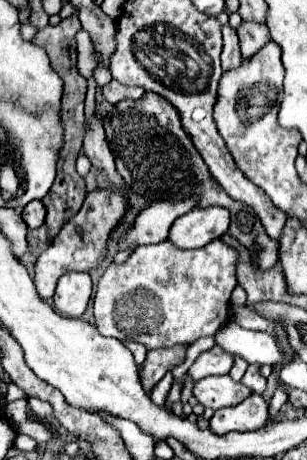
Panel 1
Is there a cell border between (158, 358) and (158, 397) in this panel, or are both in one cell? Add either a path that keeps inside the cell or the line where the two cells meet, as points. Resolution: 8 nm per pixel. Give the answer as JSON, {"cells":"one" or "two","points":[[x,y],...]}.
{"cells":"two","points":[[150,394],[151,389],[153,389],[153,387],[169,371],[172,371]]}

